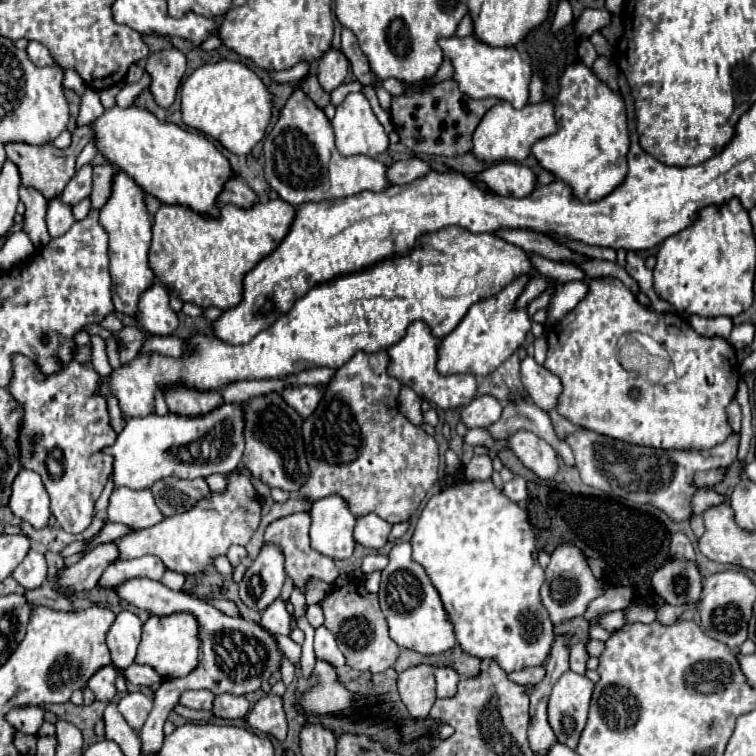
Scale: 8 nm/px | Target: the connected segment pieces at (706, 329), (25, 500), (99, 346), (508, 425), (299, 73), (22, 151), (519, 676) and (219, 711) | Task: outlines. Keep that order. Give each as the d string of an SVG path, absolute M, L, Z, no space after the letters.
M692 315L688 321L690 321L692 329L702 337L724 337L724 339L728 339L730 331L732 331L732 319L730 317L704 319L700 315Z
M22 469L16 475L12 483L12 495L8 507L16 517L30 523L34 529L48 527L50 499L38 473Z
M92 335L92 343L94 343L94 349L92 349L92 367L104 375L104 377L110 377L112 375L112 367L108 363L108 357L106 357L106 343L100 335Z
M524 401L524 403L508 403L504 407L504 411L502 411L502 417L488 427L488 433L496 441L506 441L516 431L522 431L522 429L532 431L538 437L546 439L556 451L560 451L558 455L562 457L562 461L566 465L574 465L574 455L572 455L570 445L556 435L548 413L540 411L540 407L536 407L534 403L528 403L528 401Z
M296 63L294 67L290 69L284 69L284 71L270 71L270 79L272 81L278 81L278 83L292 83L292 81L298 81L302 79L306 73L308 73L310 65L308 63Z
M76 127L76 135L72 139L70 149L56 149L52 143L44 143L44 145L6 143L4 149L6 149L8 161L12 161L18 167L22 185L32 185L32 187L40 189L46 195L46 199L52 199L64 191L66 183L72 179L72 175L76 171L76 157L84 149L84 145L90 143L92 139L96 139L96 133L92 127Z
M538 665L538 667L526 667L522 671L512 671L508 675L508 679L512 679L514 683L520 683L520 685L528 685L528 683L536 685L544 679L544 675L546 675L546 669L542 665Z
M218 695L212 713L222 719L240 719L250 711L250 703L246 697L236 695Z

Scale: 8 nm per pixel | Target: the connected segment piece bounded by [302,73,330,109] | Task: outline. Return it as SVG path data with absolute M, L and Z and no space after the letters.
M310 73L310 75L308 75L308 79L306 79L306 83L302 85L302 89L306 91L306 95L308 95L318 107L324 109L324 107L330 103L330 93L322 89L316 73Z

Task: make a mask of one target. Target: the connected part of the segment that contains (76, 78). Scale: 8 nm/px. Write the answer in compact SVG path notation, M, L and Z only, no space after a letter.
M66 71L64 73L64 87L66 89L70 89L70 91L74 91L76 95L84 95L84 91L86 91L86 83L80 79L80 75L76 75L76 71Z

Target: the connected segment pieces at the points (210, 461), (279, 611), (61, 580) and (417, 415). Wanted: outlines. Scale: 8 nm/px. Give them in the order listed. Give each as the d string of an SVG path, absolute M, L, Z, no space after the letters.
M222 403L216 409L198 415L150 413L146 417L132 417L126 421L118 439L106 453L114 457L112 479L116 487L148 489L154 481L164 477L208 477L212 473L230 473L242 461L244 451L244 403Z
M276 599L268 609L262 611L260 625L274 635L290 635L290 613L282 599Z
M104 543L86 553L78 563L66 567L62 575L58 577L58 585L66 589L70 595L80 593L80 591L90 591L96 587L100 575L104 569L116 559L116 545L114 543Z
M402 387L402 391L400 391L400 411L414 425L424 423L424 417L422 417L422 411L420 411L420 401L422 399L410 387Z

